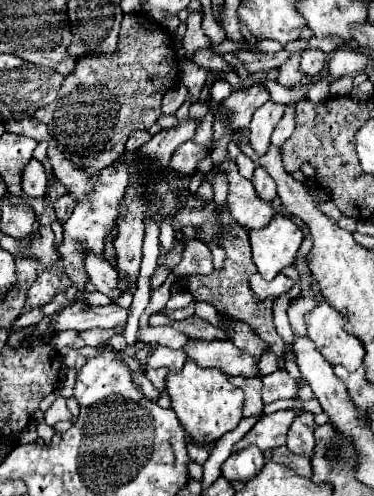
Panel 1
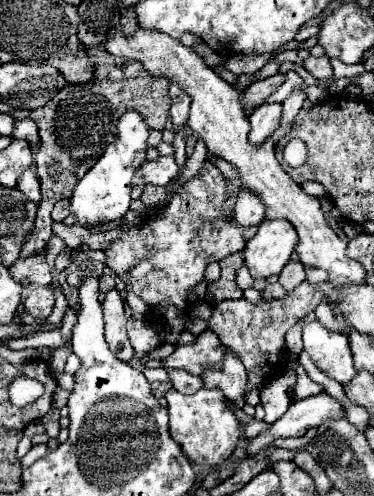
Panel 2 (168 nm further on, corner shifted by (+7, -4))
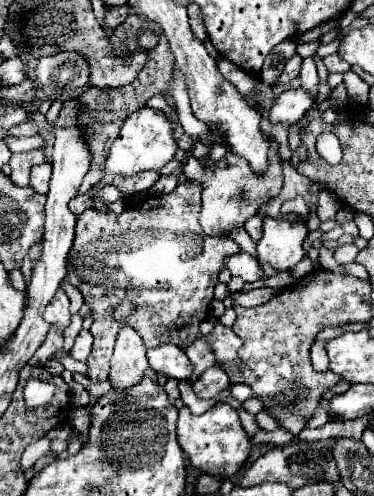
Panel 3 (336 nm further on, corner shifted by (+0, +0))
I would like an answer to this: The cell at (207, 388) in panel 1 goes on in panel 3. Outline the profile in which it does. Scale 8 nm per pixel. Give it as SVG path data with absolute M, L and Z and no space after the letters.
M217 404L199 416L191 414L191 410L183 406L179 410L179 420L177 420L177 442L195 468L219 478L233 476L245 464L251 452L251 440L245 428L241 426L237 410L231 408L229 404Z

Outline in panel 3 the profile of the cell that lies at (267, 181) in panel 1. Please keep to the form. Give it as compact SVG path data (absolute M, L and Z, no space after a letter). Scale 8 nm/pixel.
M255 214L255 216L251 216L247 222L245 222L245 230L249 232L249 236L257 242L259 238L261 238L261 234L263 234L263 224L261 224L261 216L259 214Z

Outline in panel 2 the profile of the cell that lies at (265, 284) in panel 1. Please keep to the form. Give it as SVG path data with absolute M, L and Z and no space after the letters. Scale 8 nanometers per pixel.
M240 266L240 268L238 268L238 272L236 272L236 284L238 284L238 288L242 288L242 290L246 290L246 288L260 288L260 282L256 282L256 280L250 276L250 272L248 272L246 266Z

